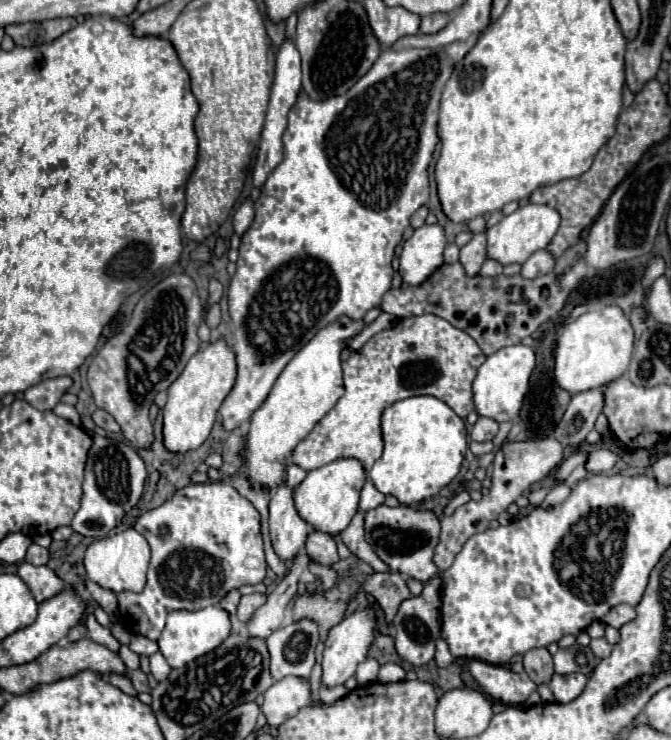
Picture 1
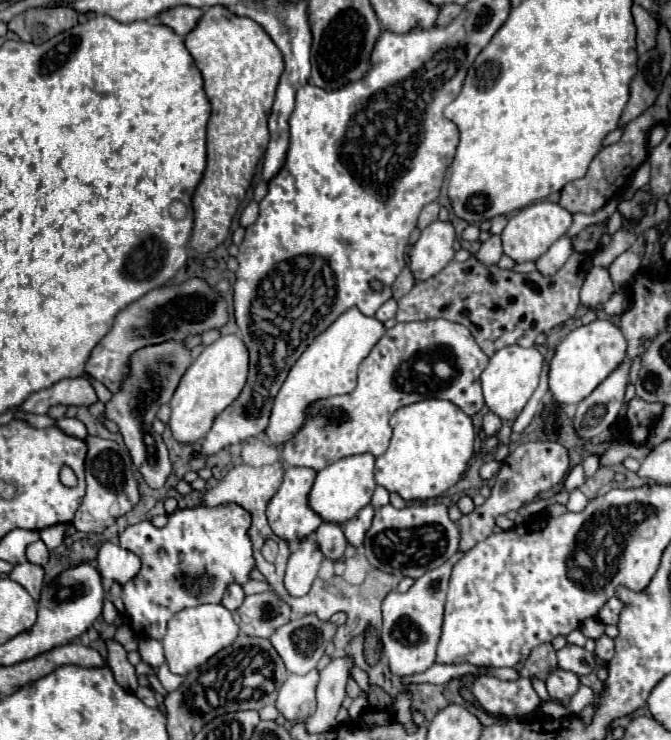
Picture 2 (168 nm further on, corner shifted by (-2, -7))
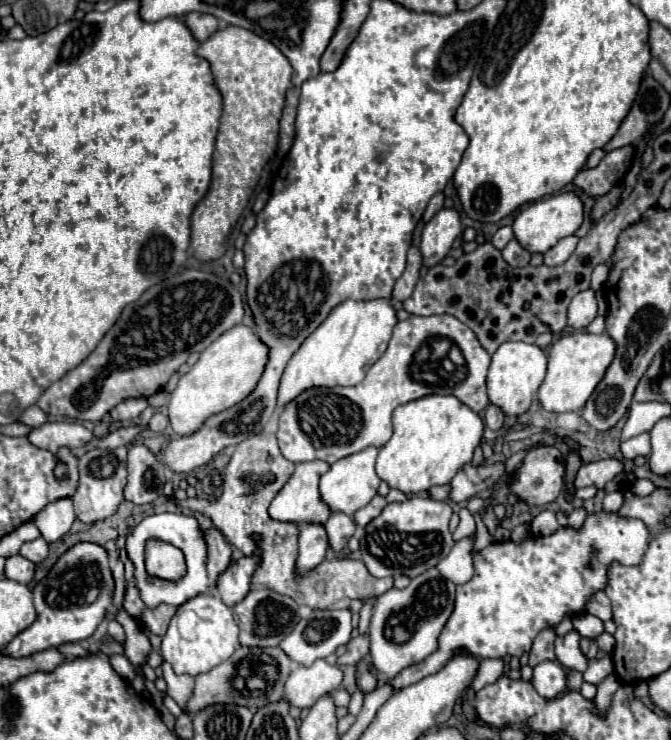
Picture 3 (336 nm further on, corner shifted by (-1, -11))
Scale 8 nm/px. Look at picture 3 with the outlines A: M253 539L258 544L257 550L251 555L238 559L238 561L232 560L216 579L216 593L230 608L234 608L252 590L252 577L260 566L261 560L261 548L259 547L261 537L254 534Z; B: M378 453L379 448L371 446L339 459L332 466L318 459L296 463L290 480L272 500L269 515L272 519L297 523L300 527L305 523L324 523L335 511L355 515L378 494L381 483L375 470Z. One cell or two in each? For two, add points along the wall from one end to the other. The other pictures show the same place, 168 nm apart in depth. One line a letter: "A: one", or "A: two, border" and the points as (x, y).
A: one
B: two, border (331, 466), (321, 475), (318, 482), (318, 490), (321, 499), (333, 511)

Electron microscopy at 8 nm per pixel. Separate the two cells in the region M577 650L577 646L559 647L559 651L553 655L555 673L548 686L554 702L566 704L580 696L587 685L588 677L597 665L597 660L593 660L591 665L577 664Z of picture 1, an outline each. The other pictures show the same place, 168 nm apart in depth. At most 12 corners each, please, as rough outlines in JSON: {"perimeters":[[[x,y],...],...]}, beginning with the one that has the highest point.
{"perimeters":[[[577,646],[561,648],[553,655],[559,675],[580,672],[590,677],[597,660],[580,666],[575,660]],[[580,672],[554,673],[548,686],[554,702],[575,700],[587,685]]]}

